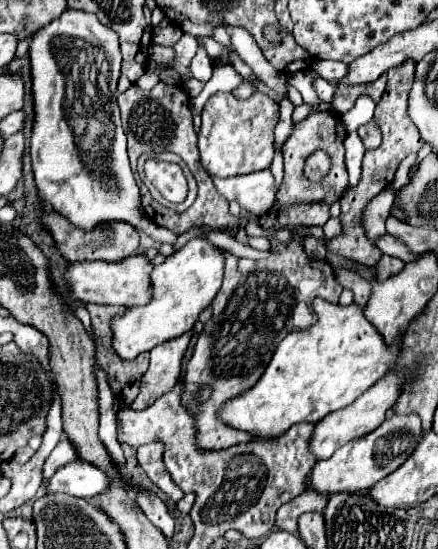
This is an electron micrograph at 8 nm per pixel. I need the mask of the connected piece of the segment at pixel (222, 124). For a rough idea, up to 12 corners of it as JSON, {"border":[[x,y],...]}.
{"border":[[261,92],[203,106],[201,164],[229,178],[267,170],[279,104]]}

